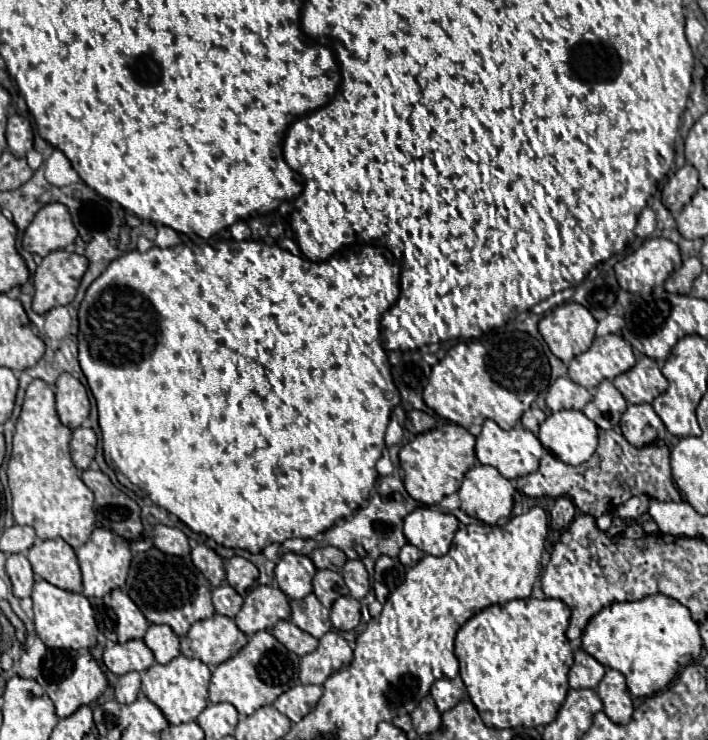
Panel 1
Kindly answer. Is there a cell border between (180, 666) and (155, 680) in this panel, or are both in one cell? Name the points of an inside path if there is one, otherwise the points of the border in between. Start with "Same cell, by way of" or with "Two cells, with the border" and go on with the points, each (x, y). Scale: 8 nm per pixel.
Same cell, by way of (172, 666)

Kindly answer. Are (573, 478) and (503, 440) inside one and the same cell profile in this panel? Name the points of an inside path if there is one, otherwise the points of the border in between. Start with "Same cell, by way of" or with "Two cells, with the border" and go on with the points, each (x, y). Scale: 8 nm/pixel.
Two cells, with the border (514, 482), (519, 477), (524, 477), (525, 475), (529, 475), (529, 473), (534, 473), (535, 471), (537, 471), (540, 465), (541, 457), (546, 452)

